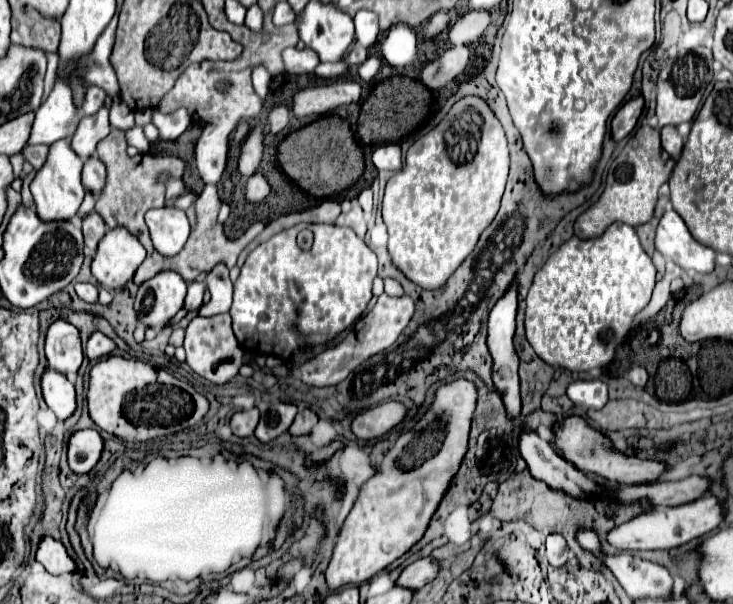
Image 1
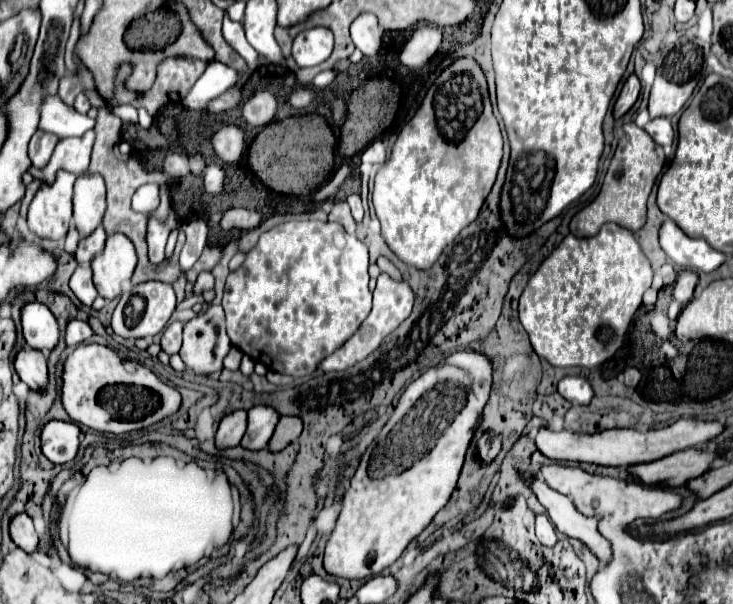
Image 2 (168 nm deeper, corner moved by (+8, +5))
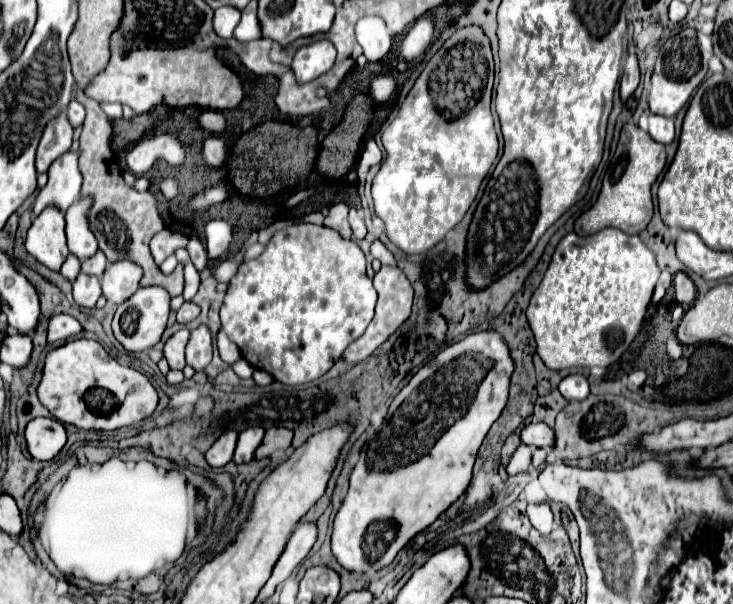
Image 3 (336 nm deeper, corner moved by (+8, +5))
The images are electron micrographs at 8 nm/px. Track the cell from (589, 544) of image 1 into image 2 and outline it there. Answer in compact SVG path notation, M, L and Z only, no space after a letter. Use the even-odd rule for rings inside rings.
M534 476L534 480L530 480L528 484L538 502L546 508L558 532L584 542L602 564L610 558L610 542L602 534L598 534L594 518L586 518L580 512L576 512L574 504L570 504L566 496L558 496L558 492L548 488L540 476Z

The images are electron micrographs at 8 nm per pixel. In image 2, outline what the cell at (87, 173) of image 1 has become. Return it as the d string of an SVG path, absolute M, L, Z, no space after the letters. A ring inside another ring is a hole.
M80 176L74 184L74 226L80 236L90 236L100 224L106 210L106 188L102 176Z

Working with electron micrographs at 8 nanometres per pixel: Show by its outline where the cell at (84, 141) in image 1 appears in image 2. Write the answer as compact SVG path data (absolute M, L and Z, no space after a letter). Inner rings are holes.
M88 130L82 138L64 138L56 146L50 162L42 169L30 166L28 172L34 174L40 182L52 184L56 180L56 172L66 170L74 176L82 176L88 170L90 150L94 144L94 130Z

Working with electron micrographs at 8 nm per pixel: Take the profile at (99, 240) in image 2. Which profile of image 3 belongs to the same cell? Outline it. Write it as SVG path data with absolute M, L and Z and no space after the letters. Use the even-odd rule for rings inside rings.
M98 250L94 256L90 256L90 260L82 260L82 272L84 274L94 274L94 276L102 276L104 268L106 268L108 260L106 256Z

